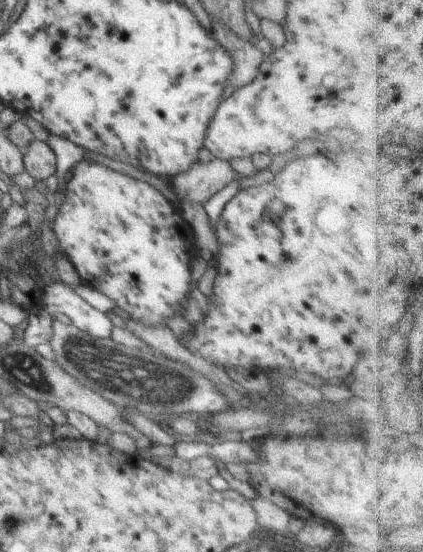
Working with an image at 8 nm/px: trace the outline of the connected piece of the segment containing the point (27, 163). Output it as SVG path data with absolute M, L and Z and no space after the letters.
M35 139L24 154L24 170L35 181L41 181L56 174L55 153L47 142Z

